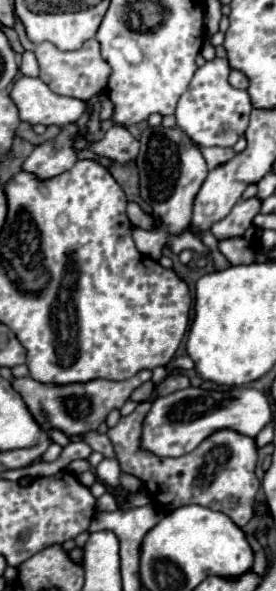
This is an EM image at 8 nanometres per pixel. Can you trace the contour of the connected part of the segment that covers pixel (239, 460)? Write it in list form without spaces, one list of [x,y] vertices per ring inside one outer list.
[[[154,399],[142,401],[132,415],[122,417],[114,429],[108,429],[120,469],[136,475],[146,485],[150,495],[166,509],[196,503],[212,511],[222,511],[238,527],[244,527],[254,515],[256,493],[260,489],[260,481],[254,475],[258,459],[258,447],[254,439],[232,429],[220,429],[200,443],[192,453],[182,457],[158,457],[154,453],[146,453],[146,449],[142,449],[142,421],[152,403]]]

